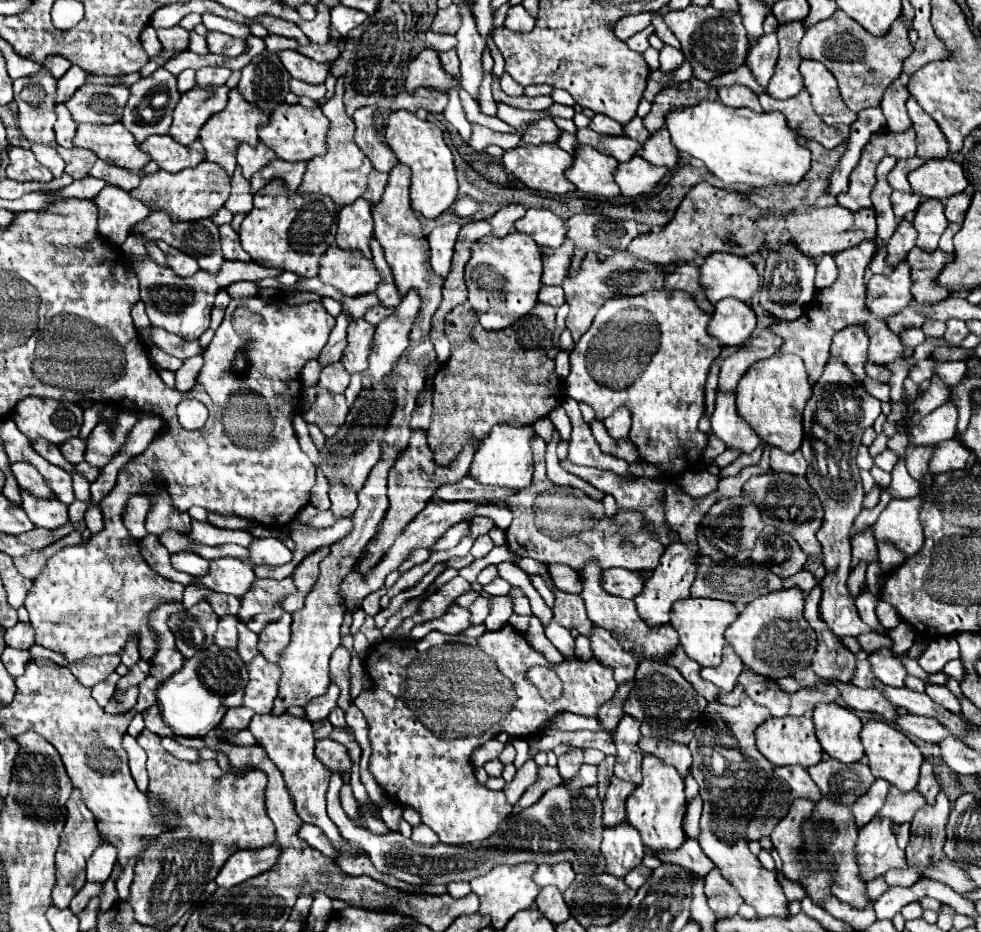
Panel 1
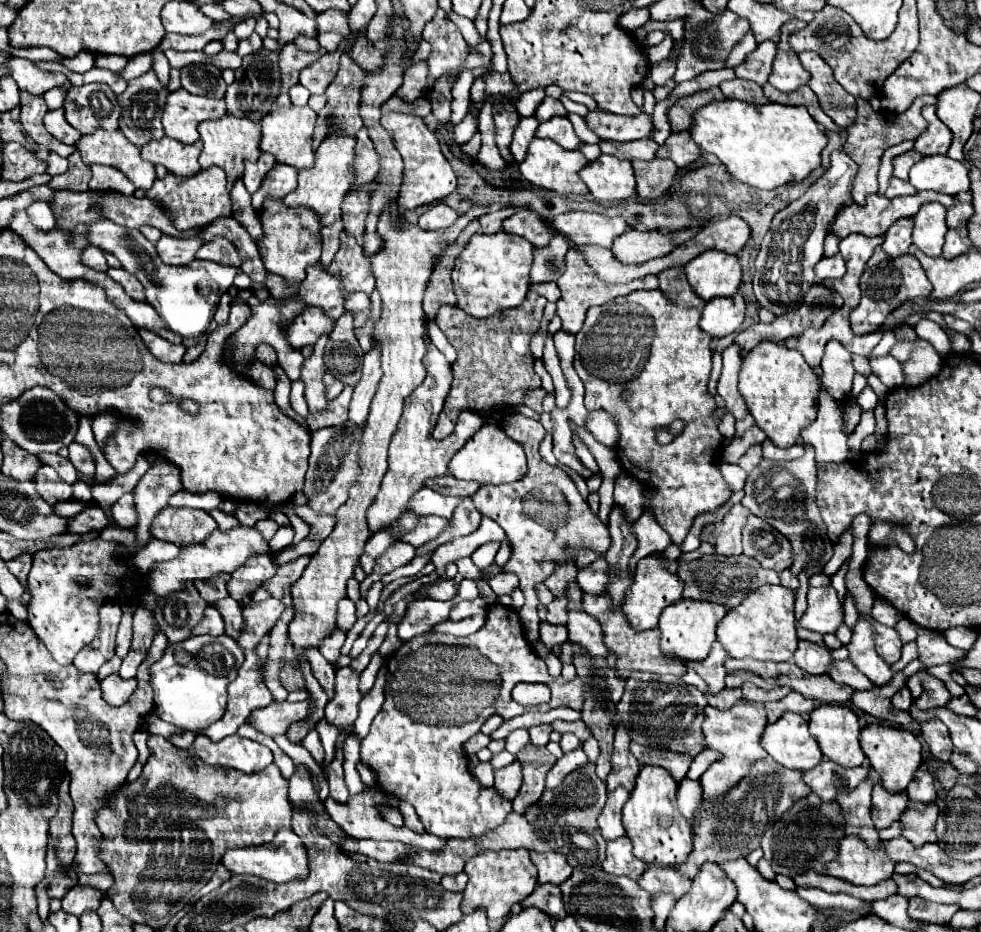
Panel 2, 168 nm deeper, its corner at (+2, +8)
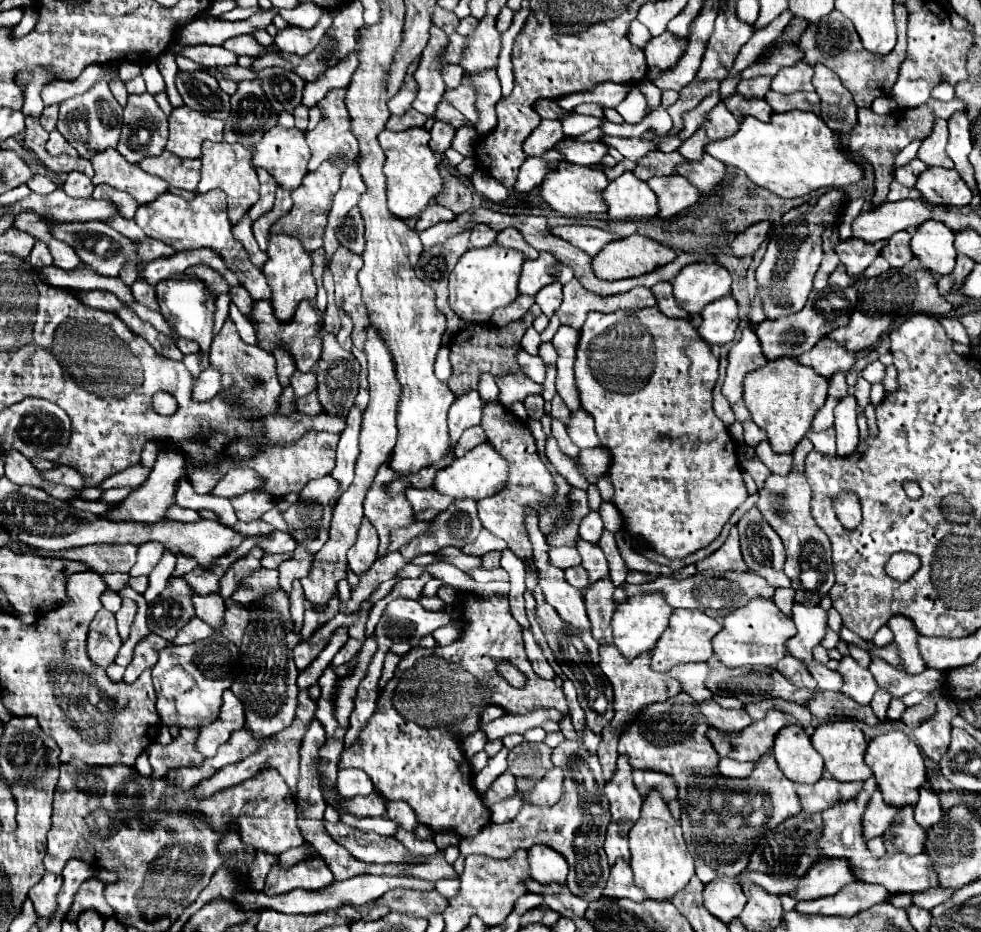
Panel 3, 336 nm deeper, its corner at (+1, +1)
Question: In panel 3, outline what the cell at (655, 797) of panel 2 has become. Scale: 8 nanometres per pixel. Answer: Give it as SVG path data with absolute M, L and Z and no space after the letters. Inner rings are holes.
M652 790L642 804L642 814L638 822L630 830L630 852L632 852L632 872L636 886L644 892L648 900L672 900L678 890L686 886L686 882L694 876L694 858L686 848L686 840L680 830L680 822L676 822L662 800L662 796Z

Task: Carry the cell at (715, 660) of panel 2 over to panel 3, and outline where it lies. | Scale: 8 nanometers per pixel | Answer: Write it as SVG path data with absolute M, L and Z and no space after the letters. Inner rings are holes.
M702 662L702 664L682 664L682 666L674 666L670 672L668 672L674 680L680 682L682 686L682 692L690 694L696 702L702 702L702 700L712 700L712 692L706 690L704 686L704 680L708 676L708 666Z

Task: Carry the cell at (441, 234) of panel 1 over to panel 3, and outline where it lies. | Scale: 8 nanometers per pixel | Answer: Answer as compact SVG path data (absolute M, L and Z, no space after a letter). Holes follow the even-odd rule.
M430 204L430 206L420 214L420 218L418 218L418 222L416 222L416 230L422 232L422 230L426 230L426 228L430 228L430 226L442 222L442 220L452 220L452 218L454 218L454 214L452 214L448 208L440 206L440 204Z

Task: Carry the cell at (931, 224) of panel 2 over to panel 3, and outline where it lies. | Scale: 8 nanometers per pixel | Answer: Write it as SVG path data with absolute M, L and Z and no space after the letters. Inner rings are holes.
M928 220L914 230L912 252L926 270L940 276L950 274L958 256L954 248L954 232L942 222Z

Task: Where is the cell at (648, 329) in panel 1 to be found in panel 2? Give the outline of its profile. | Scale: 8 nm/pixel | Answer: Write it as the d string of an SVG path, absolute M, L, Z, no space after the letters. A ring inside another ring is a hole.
M653 289L653 291L635 291L635 293L625 295L625 297L619 299L619 301L621 301L621 303L615 303L615 299L613 299L613 301L609 301L609 303L605 303L605 305L591 307L591 309L587 311L585 325L583 325L583 329L581 329L579 335L577 335L577 343L575 343L575 361L573 361L573 365L575 365L575 371L577 371L577 375L581 377L581 381L583 381L583 385L585 385L585 407L587 407L589 411L595 411L597 407L607 409L607 411L613 413L615 419L617 419L617 425L619 425L617 457L619 457L623 469L629 471L633 479L637 479L637 481L641 481L641 483L647 485L647 487L645 487L643 507L653 507L659 525L663 525L663 529L671 535L673 543L681 545L683 539L685 539L685 535L687 535L687 531L689 531L689 527L691 527L691 523L693 523L693 519L695 519L697 515L705 513L705 511L715 511L715 509L731 495L731 489L729 489L729 485L723 481L723 477L721 477L721 473L719 473L719 467L713 463L713 461L719 457L719 447L721 447L721 439L723 439L723 437L721 437L721 433L717 431L717 421L713 419L715 401L713 401L711 393L707 391L707 381L709 381L709 373L711 373L711 347L709 347L711 337L705 335L705 331L701 331L701 327L699 327L699 319L701 319L701 311L699 311L699 309L673 307L673 303L669 303L669 299L665 299L665 295L661 295L661 291L657 291L657 289ZM625 389L631 393L631 399L629 399L627 403L623 403L623 399L621 399L621 393L623 393ZM675 419L683 419L683 421L685 421L685 429L683 429L679 435L675 435L675 439L673 439L669 445L657 443L657 431L659 431L659 429L667 429Z

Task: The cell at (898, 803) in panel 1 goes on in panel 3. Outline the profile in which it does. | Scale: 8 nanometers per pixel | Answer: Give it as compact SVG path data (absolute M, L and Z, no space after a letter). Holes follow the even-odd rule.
M876 790L866 806L866 812L862 814L862 834L866 840L874 838L874 836L882 836L882 832L890 826L894 814L898 810L890 804L884 802L882 794Z

